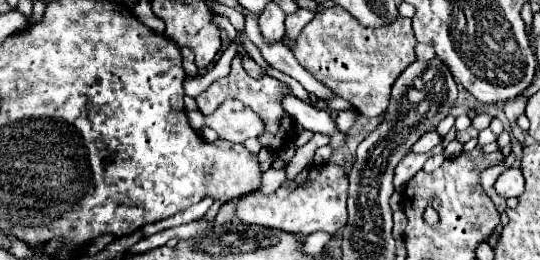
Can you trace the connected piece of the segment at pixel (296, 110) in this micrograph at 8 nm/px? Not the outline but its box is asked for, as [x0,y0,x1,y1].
[283,96,347,150]

